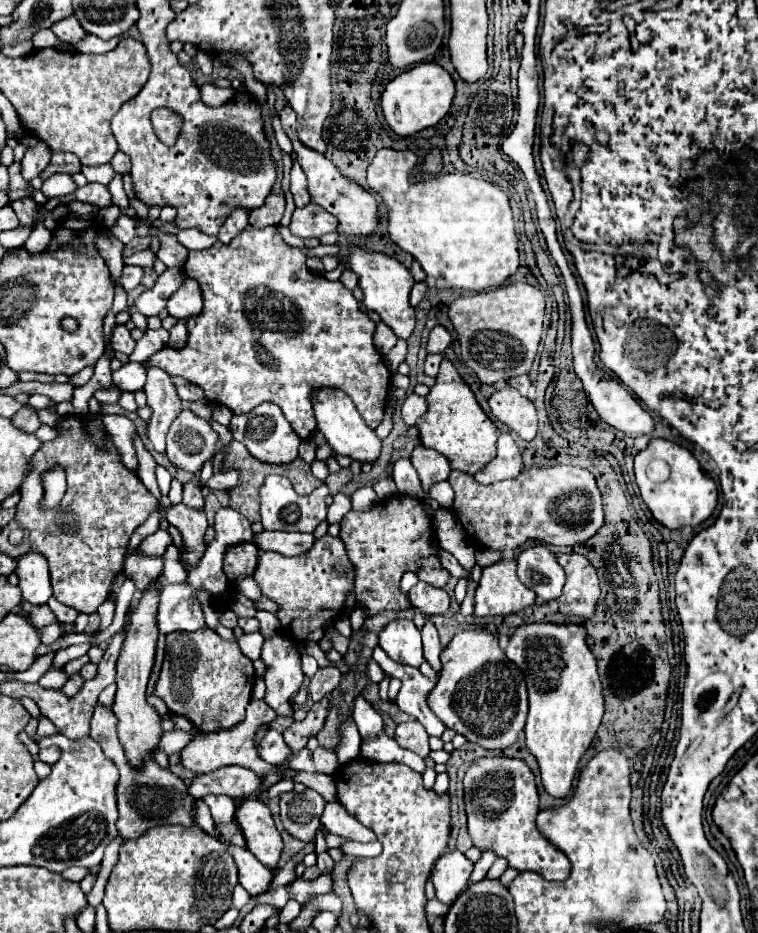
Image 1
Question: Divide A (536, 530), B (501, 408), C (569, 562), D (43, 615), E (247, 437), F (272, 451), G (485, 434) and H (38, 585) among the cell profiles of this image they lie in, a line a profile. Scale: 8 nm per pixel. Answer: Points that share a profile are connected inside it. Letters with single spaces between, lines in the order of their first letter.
A
B
C
D
E F
G
H

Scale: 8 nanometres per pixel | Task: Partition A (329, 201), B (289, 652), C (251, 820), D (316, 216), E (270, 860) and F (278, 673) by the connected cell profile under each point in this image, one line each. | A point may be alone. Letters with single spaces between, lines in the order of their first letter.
A
B F
C E
D

